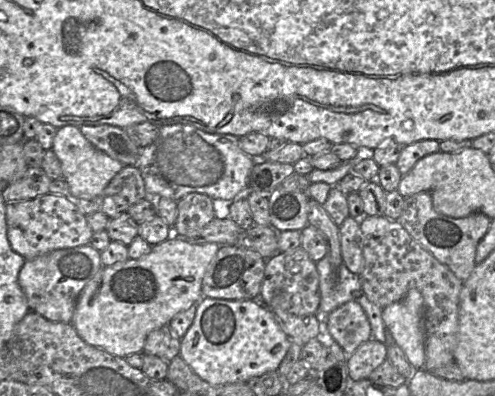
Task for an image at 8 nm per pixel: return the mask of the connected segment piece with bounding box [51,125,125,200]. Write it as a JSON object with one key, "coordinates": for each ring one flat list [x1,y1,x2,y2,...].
{"coordinates":[[76,126,59,128,51,150,61,163,63,179,69,187,72,200,101,198,111,180,125,167,123,163,95,148]]}

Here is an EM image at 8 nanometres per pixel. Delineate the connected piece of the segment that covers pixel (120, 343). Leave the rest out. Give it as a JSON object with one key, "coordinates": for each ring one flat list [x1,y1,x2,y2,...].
{"coordinates":[[171,236,140,259,104,267,80,294,71,321,87,343,113,356,142,353,149,334,169,325,203,299,203,281,220,245,194,244]]}

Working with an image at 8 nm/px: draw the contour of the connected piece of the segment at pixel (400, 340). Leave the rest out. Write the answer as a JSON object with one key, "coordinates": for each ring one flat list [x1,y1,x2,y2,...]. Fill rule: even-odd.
{"coordinates":[[410,289,401,300,384,307,382,319,410,364,415,369,424,369,424,298,420,291]]}

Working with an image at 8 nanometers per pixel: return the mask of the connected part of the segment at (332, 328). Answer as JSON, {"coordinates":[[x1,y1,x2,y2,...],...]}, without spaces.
{"coordinates":[[348,301,325,319,325,332,351,356,360,345,372,338,369,319,357,301]]}

